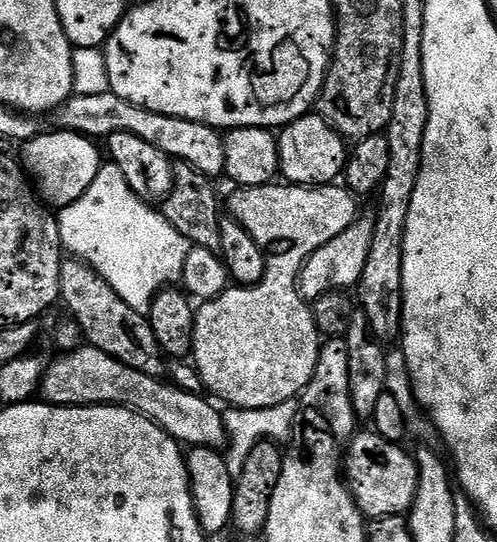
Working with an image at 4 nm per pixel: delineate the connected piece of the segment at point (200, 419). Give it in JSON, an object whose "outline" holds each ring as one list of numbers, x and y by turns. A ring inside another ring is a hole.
{"outline":[[81,344,61,354,44,367,39,379,39,394,51,406,126,406,150,418,163,428,178,444,186,447,206,446,224,451,229,445,222,411,212,406,208,397,192,394,160,378,144,375,120,363,99,348]]}

